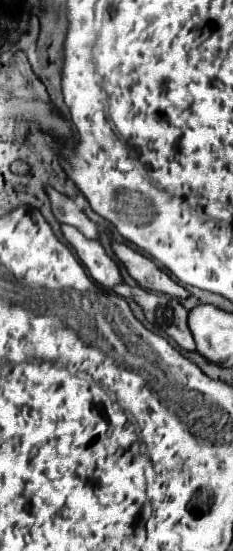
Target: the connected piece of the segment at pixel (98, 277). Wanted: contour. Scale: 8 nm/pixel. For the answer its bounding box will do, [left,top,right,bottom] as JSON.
[61,224,123,290]

